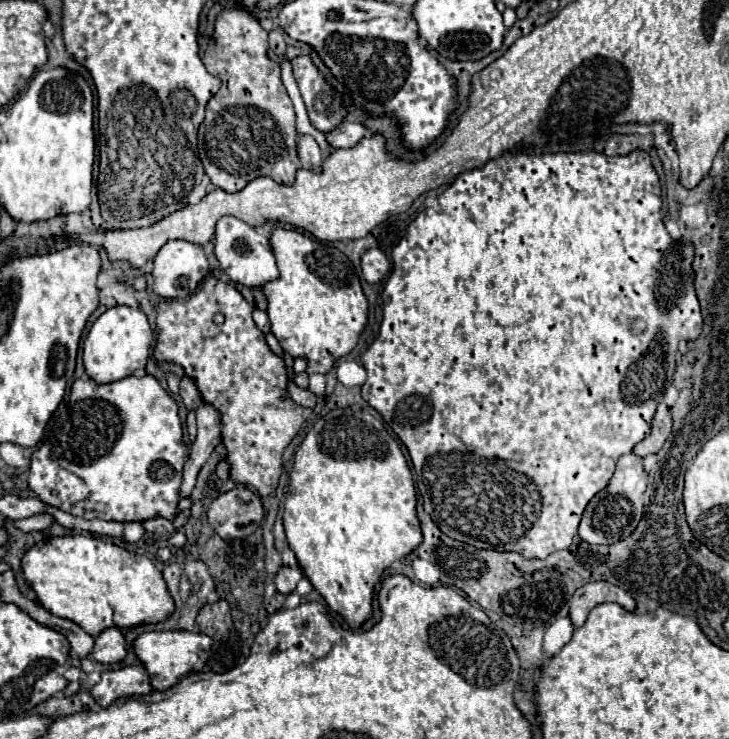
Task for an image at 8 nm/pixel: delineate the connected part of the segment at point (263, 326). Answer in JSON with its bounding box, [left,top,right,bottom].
[253,310,271,334]

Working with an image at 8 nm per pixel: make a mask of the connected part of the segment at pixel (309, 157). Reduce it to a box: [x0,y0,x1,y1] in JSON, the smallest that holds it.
[297,134,323,172]

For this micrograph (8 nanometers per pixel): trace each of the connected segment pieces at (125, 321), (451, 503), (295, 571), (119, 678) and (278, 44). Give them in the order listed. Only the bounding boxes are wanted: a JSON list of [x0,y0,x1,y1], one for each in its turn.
[[83,306,153,384],[361,148,703,558],[275,566,303,594],[93,666,153,708],[269,30,287,56]]

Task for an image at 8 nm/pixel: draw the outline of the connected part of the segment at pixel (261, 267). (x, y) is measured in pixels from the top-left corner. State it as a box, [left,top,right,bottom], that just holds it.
[215,216,279,288]

